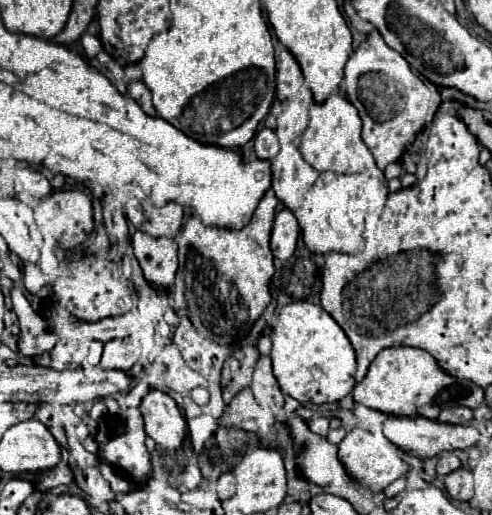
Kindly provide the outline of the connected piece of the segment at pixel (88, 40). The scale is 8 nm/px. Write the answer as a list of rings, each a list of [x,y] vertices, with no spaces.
[[[83,34],[81,44],[83,44],[83,50],[85,50],[87,58],[95,58],[99,54],[99,50],[101,50],[101,42],[93,34]]]

